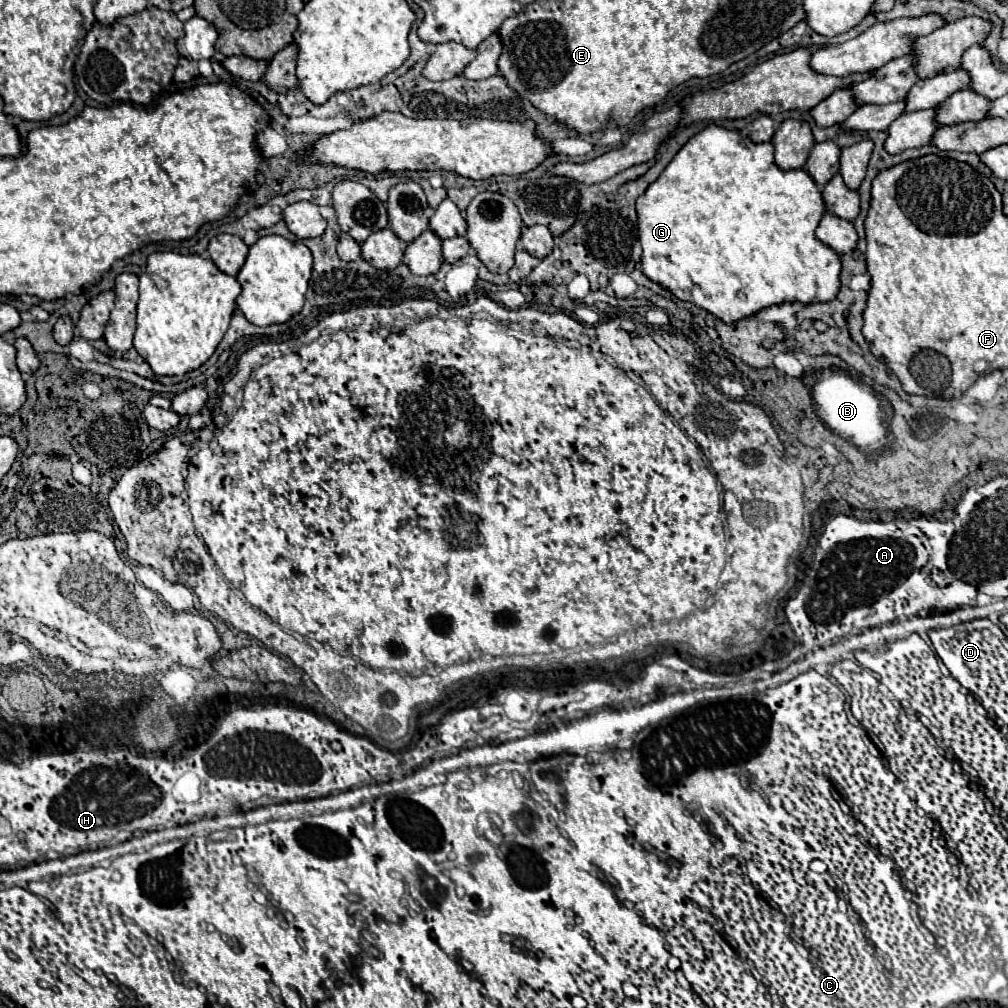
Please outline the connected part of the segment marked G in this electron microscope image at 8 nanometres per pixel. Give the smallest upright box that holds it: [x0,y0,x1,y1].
[636,125,840,323]

